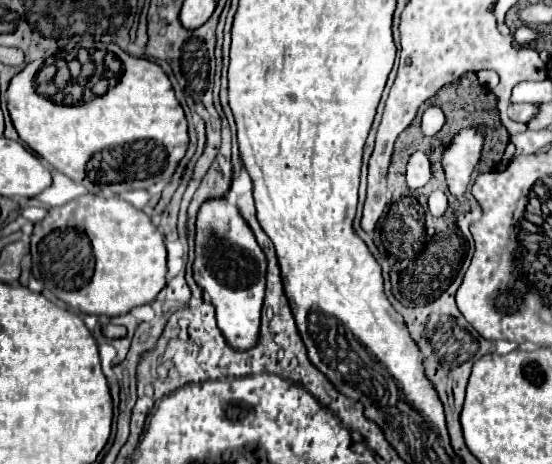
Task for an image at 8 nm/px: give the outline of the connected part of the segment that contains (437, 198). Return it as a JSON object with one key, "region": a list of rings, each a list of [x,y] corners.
{"region":[[[434,191],[428,197],[428,209],[432,215],[442,215],[446,211],[446,195],[442,191]]]}

